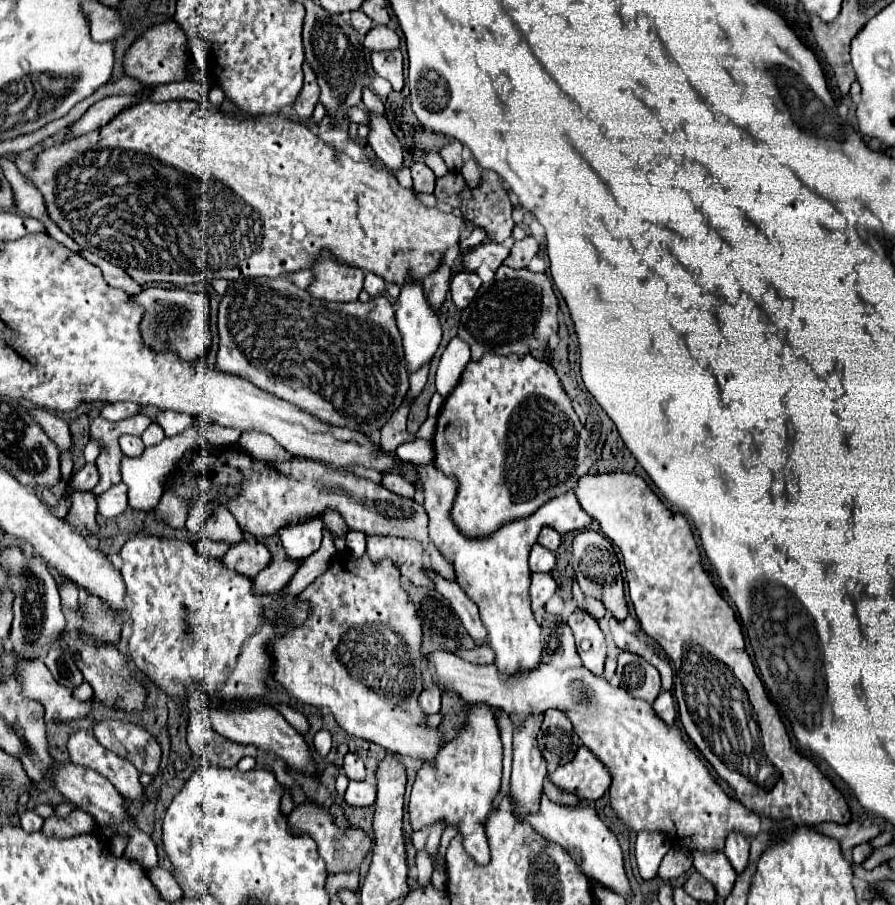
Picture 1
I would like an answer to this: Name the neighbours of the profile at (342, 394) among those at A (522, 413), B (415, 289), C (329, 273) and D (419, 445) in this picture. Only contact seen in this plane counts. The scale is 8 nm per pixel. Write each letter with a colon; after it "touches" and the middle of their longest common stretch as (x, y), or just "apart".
A: apart
B: touches (401, 343)
C: touches (327, 300)
D: apart

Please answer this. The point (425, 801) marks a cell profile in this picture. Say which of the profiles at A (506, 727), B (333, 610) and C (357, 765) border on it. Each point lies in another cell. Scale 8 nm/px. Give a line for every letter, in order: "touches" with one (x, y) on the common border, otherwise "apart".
A: touches (501, 759)
B: touches (435, 753)
C: apart

